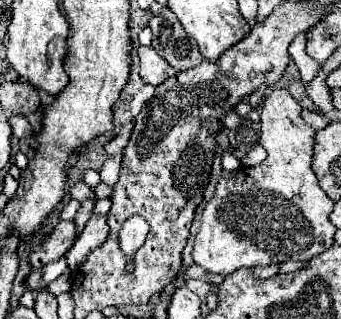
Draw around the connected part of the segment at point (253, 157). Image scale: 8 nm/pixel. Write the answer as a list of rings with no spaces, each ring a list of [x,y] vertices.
[[[257,144],[241,159],[241,164],[245,167],[256,166],[265,160],[266,157],[267,153],[265,149],[260,144]]]

